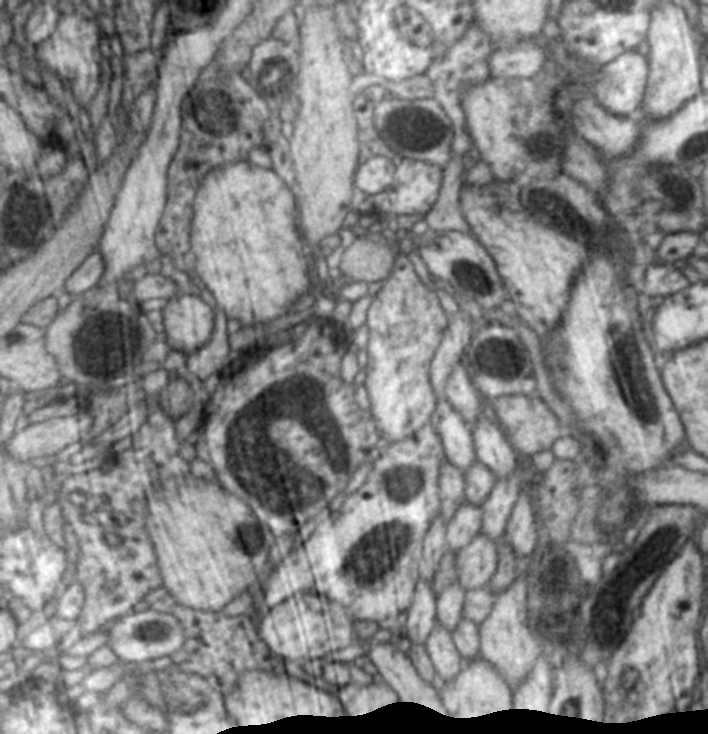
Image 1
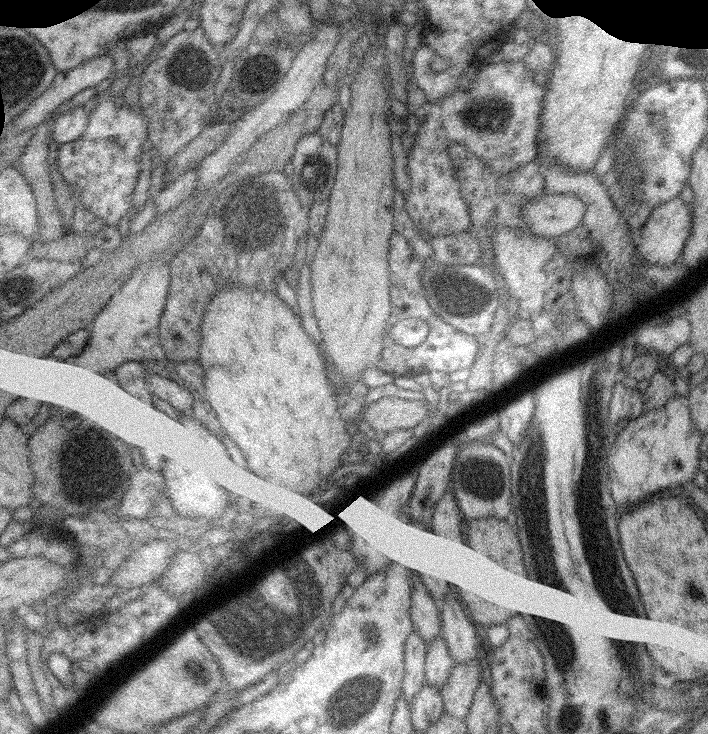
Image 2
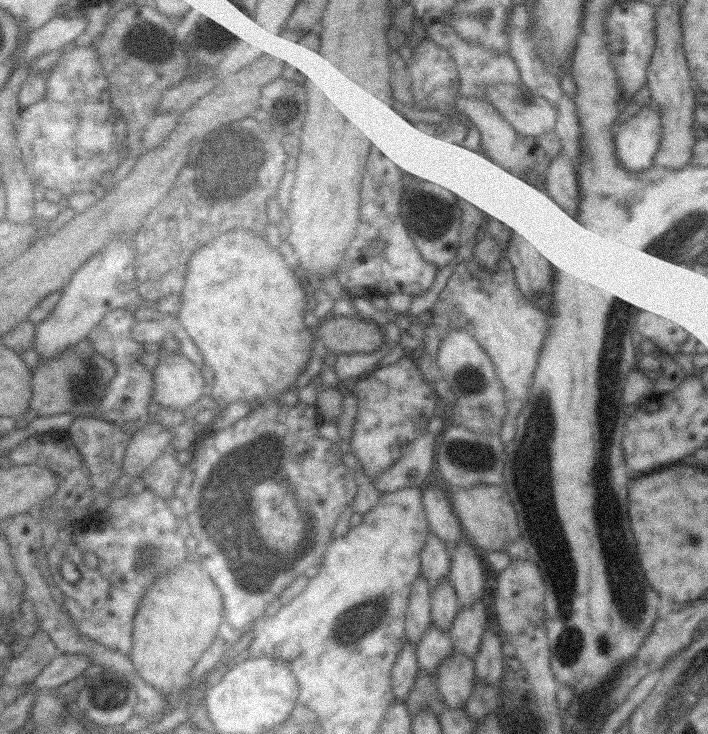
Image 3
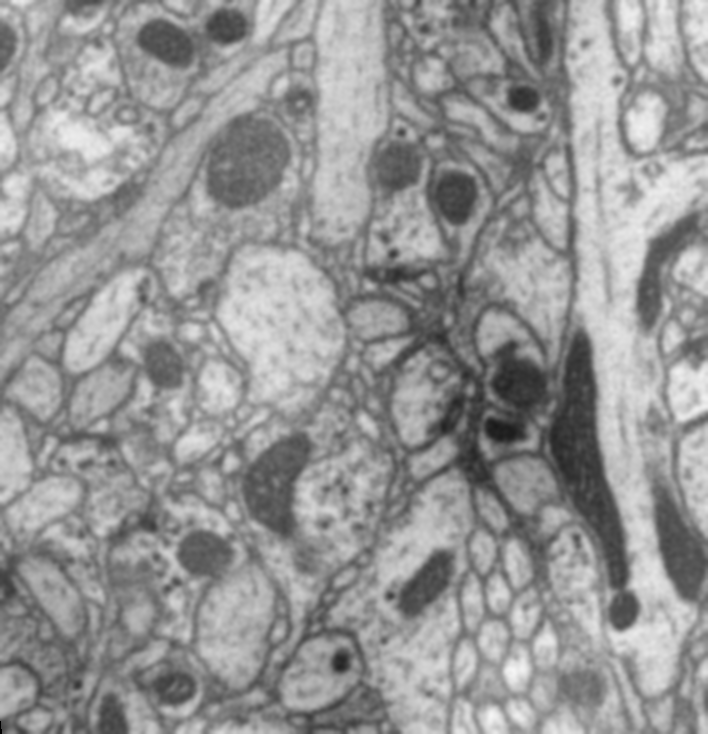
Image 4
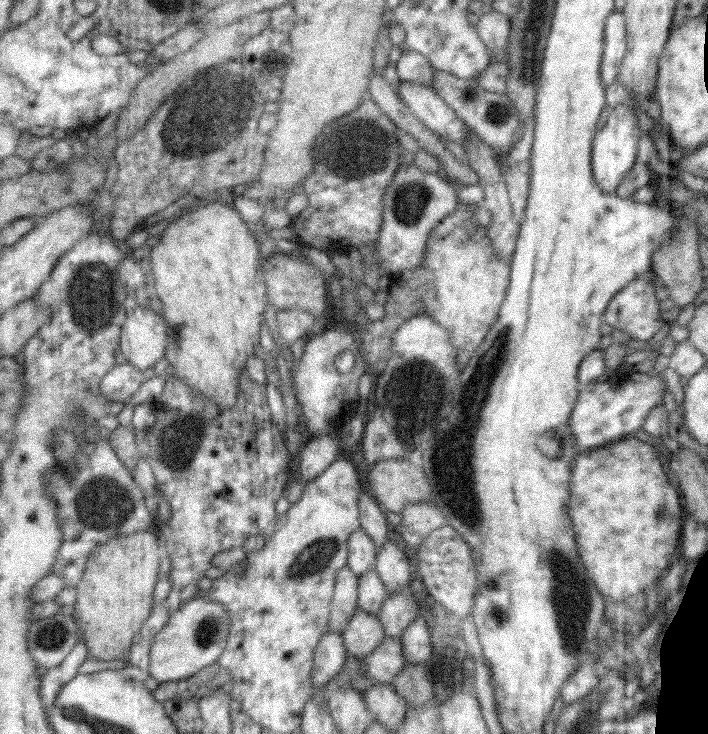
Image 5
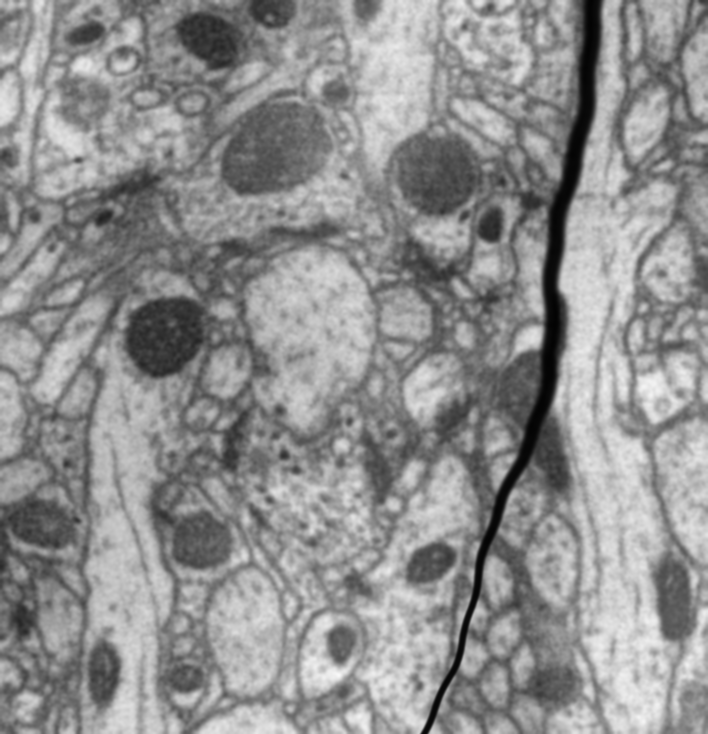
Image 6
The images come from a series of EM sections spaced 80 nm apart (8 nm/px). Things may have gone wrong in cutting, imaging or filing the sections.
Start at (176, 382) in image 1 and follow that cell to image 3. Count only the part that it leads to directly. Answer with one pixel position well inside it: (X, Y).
(162, 477)

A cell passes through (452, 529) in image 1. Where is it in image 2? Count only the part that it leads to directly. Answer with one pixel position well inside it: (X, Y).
(427, 706)

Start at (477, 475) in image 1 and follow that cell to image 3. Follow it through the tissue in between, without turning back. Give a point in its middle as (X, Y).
(443, 607)

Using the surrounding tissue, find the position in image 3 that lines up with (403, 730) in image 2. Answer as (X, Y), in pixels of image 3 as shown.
(406, 658)

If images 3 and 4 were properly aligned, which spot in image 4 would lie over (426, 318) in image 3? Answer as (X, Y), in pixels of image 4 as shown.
(456, 294)

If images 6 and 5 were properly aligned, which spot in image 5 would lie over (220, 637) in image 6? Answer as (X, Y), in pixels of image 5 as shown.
(92, 602)

